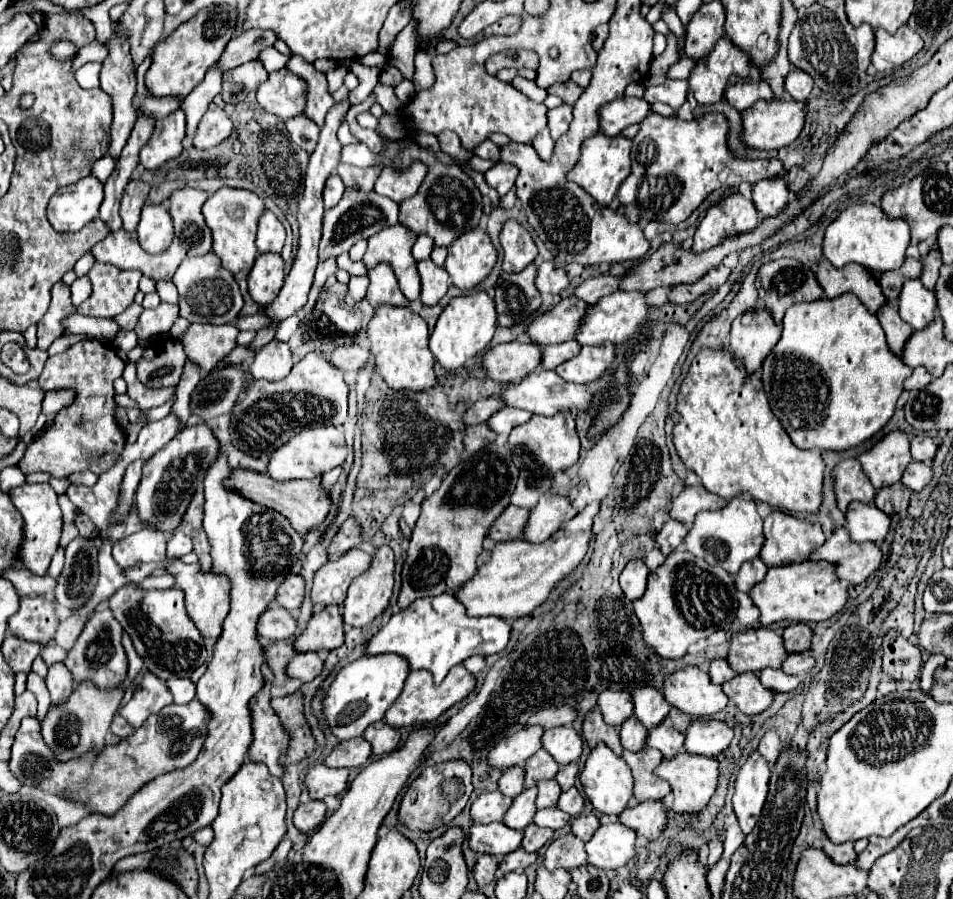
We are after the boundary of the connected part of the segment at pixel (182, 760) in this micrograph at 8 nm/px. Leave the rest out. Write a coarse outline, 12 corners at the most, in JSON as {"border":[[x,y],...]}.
{"border":[[197,699],[57,767],[27,717],[9,769],[23,785],[115,815],[145,783],[193,763]]}

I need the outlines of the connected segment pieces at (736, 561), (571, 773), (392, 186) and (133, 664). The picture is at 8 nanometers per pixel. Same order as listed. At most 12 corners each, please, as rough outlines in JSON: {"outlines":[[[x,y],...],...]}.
{"outlines":[[[753,501],[697,513],[687,551],[735,575],[765,537]],[[569,763],[555,775],[563,791],[575,785],[579,765]],[[419,161],[403,173],[391,167],[375,181],[379,195],[401,203],[415,195],[427,175]],[[123,632],[122,645],[128,659],[127,682],[141,671],[143,660],[135,651],[130,637]]]}

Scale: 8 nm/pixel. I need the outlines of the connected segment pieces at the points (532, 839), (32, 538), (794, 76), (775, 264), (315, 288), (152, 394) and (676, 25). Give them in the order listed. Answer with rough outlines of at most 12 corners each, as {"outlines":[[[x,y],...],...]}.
{"outlines":[[[537,825],[523,829],[521,847],[539,851],[553,835],[553,829]],[[49,483],[9,491],[23,515],[17,559],[45,575],[62,513]],[[791,69],[785,77],[785,91],[795,101],[807,101],[813,79]],[[795,259],[761,265],[755,285],[781,323],[787,307],[823,289]],[[329,258],[318,263],[308,295],[305,313],[315,305],[321,287],[335,274],[337,262]],[[132,362],[122,378],[139,409],[151,409],[173,395],[173,387],[152,389],[137,378]],[[675,11],[663,13],[663,21],[683,43],[683,25]]]}

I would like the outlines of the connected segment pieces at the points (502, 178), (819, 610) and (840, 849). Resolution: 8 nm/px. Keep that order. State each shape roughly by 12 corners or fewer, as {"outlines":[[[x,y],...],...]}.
{"outlines":[[[497,163],[485,173],[501,197],[515,185],[519,169]],[[827,561],[769,567],[751,589],[761,625],[825,621],[847,589]],[[825,837],[823,851],[837,865],[857,857],[851,841],[833,845]]]}

